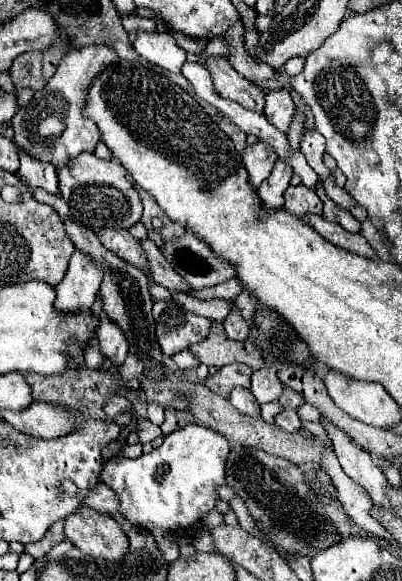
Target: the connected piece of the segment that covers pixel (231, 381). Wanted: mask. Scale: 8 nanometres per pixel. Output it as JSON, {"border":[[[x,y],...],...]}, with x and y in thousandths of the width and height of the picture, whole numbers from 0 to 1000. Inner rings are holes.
{"border":[[[572,627],[572,630],[547,633],[537,644],[517,647],[517,651],[507,654],[507,661],[512,661],[527,675],[537,675],[542,682],[567,685],[567,678],[572,678],[577,668],[587,668],[587,664],[622,668],[622,647],[627,647],[627,637],[622,637],[617,630]]]}

